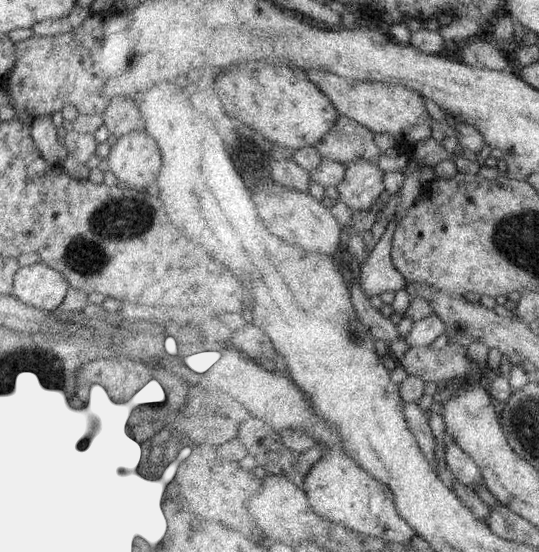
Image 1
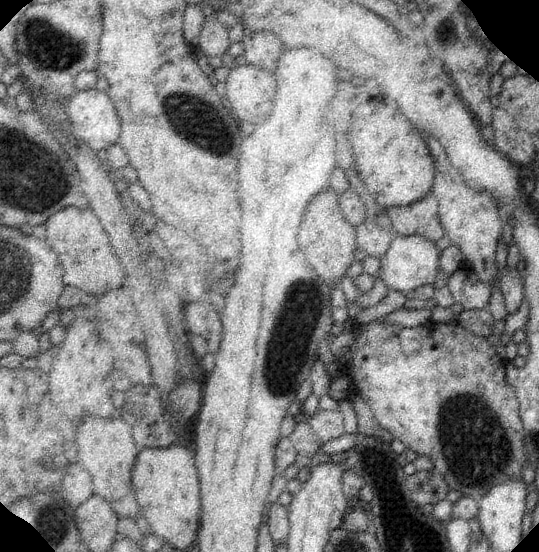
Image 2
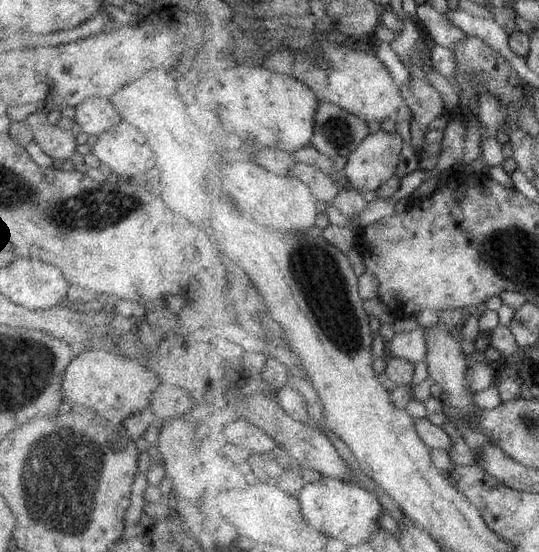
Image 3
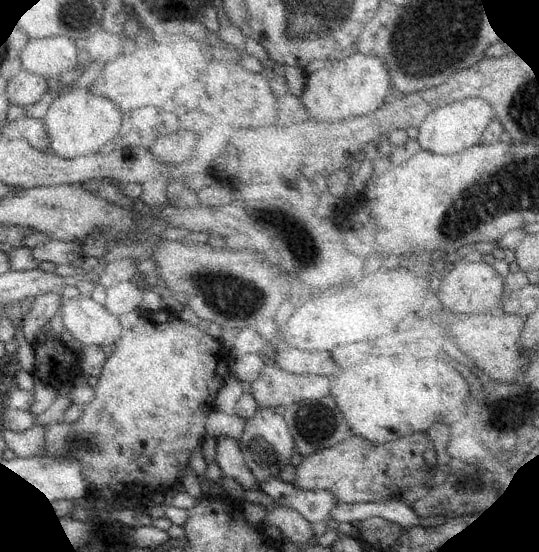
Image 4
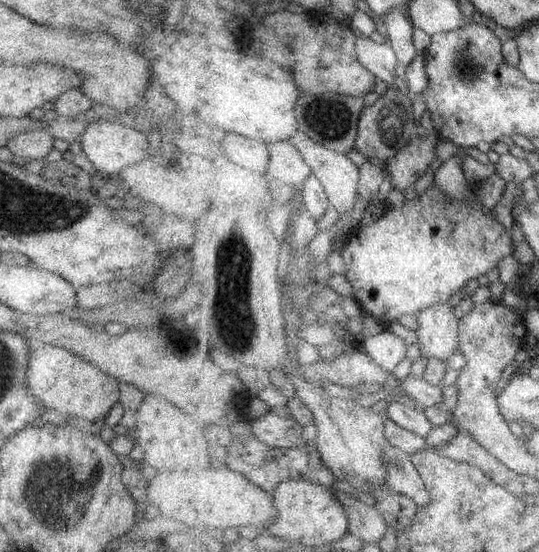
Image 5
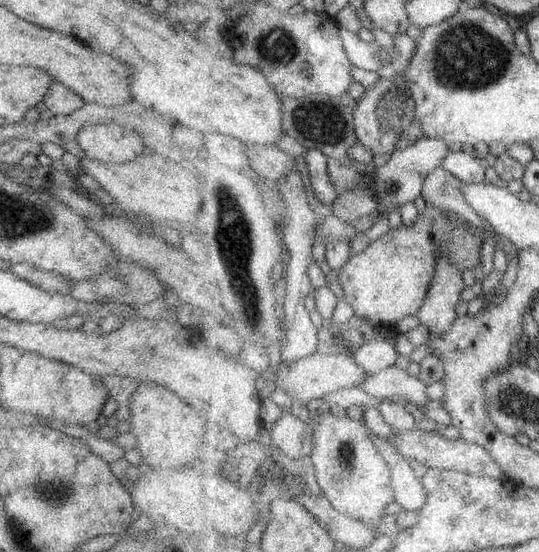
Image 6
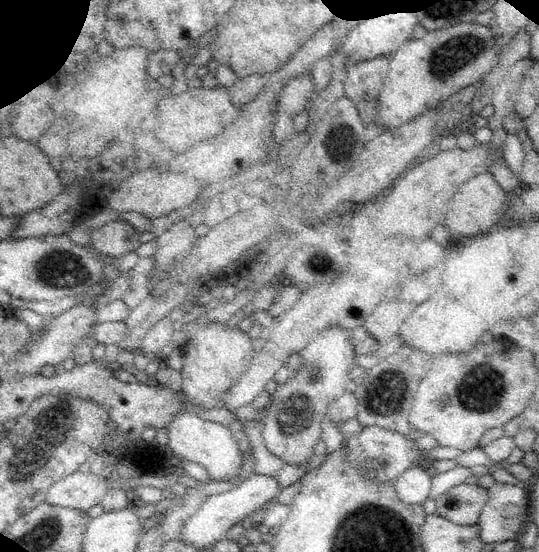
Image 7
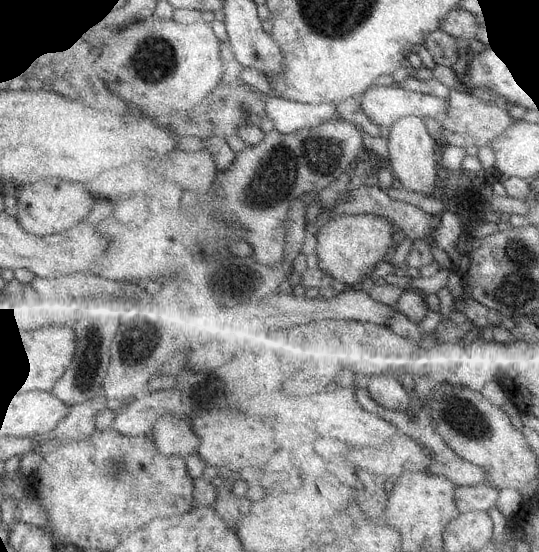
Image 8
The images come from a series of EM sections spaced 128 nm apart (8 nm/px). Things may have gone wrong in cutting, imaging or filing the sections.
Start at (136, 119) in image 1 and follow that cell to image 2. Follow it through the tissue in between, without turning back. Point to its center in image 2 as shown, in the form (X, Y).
(262, 49)

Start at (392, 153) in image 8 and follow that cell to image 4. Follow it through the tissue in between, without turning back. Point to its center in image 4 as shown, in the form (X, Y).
(93, 325)

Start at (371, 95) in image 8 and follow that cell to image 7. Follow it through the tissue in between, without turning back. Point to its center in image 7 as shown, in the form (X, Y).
(214, 518)

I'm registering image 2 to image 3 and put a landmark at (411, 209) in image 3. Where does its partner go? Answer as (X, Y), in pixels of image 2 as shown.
(419, 324)

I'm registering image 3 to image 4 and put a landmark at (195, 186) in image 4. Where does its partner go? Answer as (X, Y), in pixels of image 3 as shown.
(276, 392)

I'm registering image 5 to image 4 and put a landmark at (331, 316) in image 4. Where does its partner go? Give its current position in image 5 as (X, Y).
(253, 196)

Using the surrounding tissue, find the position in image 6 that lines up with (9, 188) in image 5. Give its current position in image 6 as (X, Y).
(9, 193)

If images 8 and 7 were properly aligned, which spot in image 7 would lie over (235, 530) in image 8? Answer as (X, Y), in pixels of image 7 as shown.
(155, 46)

